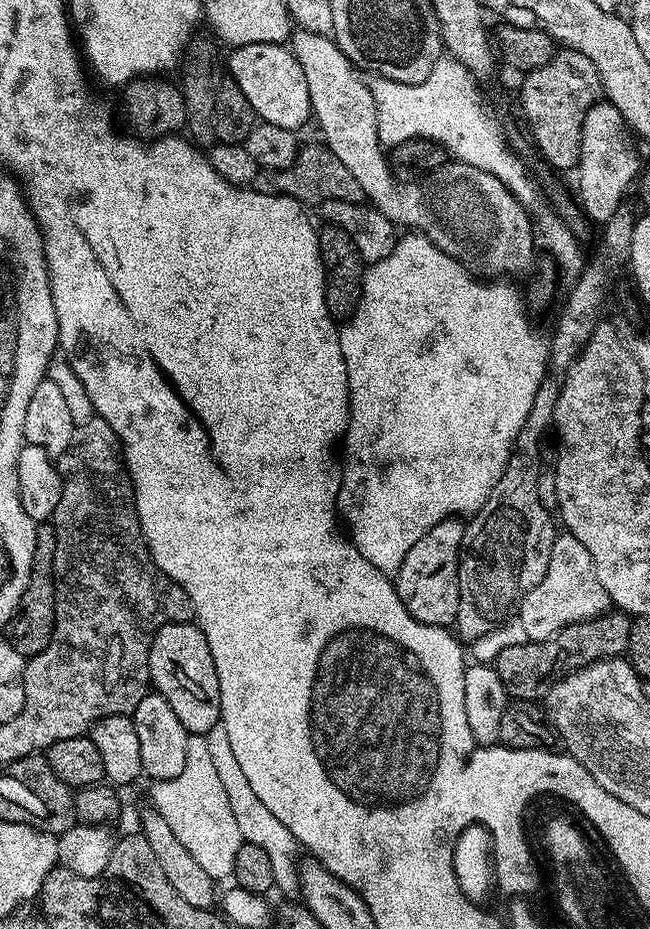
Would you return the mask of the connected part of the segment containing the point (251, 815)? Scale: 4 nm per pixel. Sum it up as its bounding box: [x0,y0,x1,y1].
[206,726,300,897]

